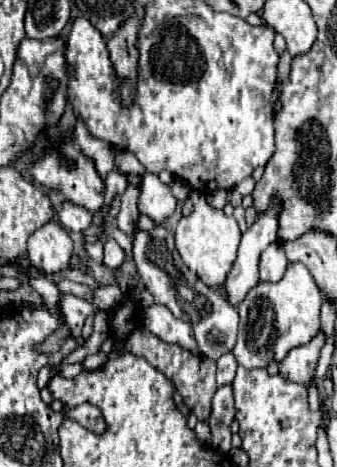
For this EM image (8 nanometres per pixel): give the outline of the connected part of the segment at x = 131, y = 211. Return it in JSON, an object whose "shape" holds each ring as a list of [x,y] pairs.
{"shape":[[[129,175],[129,181],[131,185],[127,187],[127,191],[123,193],[123,201],[121,201],[121,211],[117,215],[117,225],[119,229],[133,237],[135,235],[135,223],[139,219],[139,211],[137,211],[137,197],[139,197],[139,183],[141,183],[141,177],[139,175]]]}

